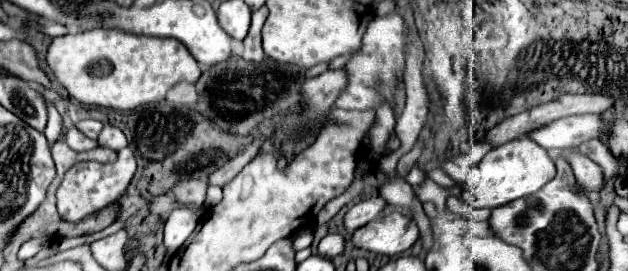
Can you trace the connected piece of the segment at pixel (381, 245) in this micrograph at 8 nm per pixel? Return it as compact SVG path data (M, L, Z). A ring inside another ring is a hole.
M400 211L378 217L352 235L352 243L380 255L398 255L414 245L418 239L416 223Z

